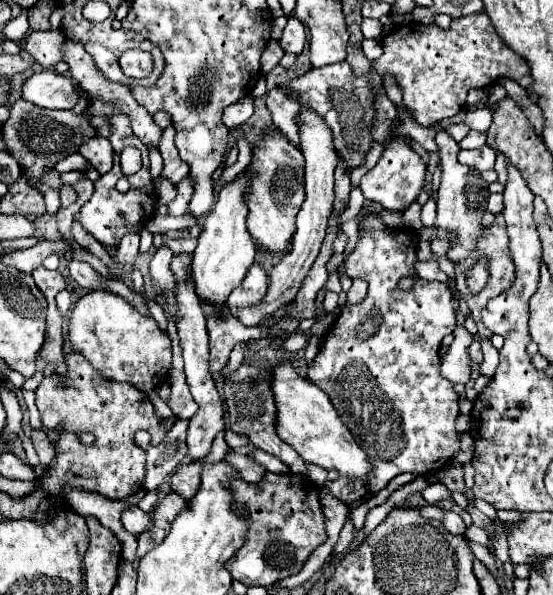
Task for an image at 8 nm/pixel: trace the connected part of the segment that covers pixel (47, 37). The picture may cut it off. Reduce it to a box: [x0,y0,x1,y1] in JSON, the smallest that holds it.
[23,30,63,70]

